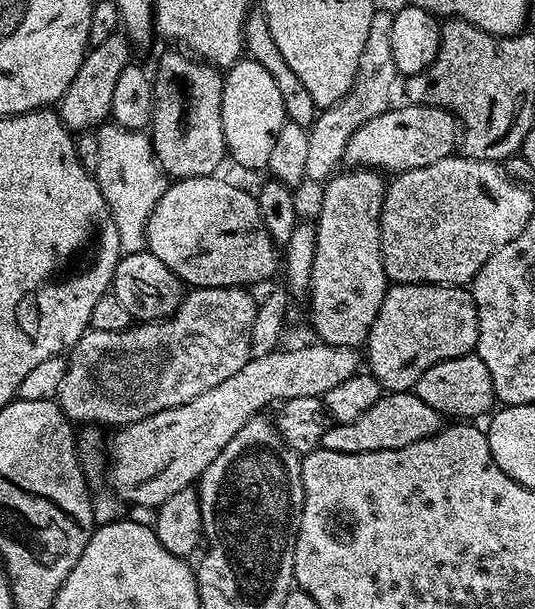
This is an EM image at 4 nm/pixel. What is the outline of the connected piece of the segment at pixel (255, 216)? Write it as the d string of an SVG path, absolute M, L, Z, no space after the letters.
M221 175L211 177L183 177L166 184L163 195L159 201L155 203L155 207L151 211L151 215L145 224L145 249L153 253L155 259L162 261L182 283L186 286L196 287L198 289L231 288L233 286L253 287L256 281L267 280L276 269L277 272L279 269L279 249L278 246L274 244L271 235L268 234L267 227L264 226L256 196L254 196L252 192L249 194L247 190L240 189L237 185L232 185L229 181L224 181Z

